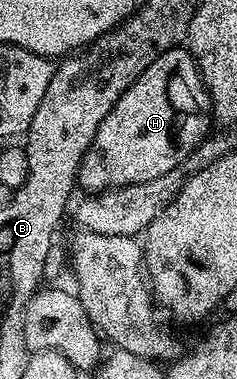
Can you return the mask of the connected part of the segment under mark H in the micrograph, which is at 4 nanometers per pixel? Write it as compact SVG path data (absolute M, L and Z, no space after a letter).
M177 47L159 53L144 70L136 74L135 81L118 99L115 107L104 116L78 170L78 185L84 191L115 189L118 185L146 183L146 179L158 179L170 171L184 157L197 152L200 140L208 133L210 109L206 104L206 90L200 80L196 58L187 48Z

